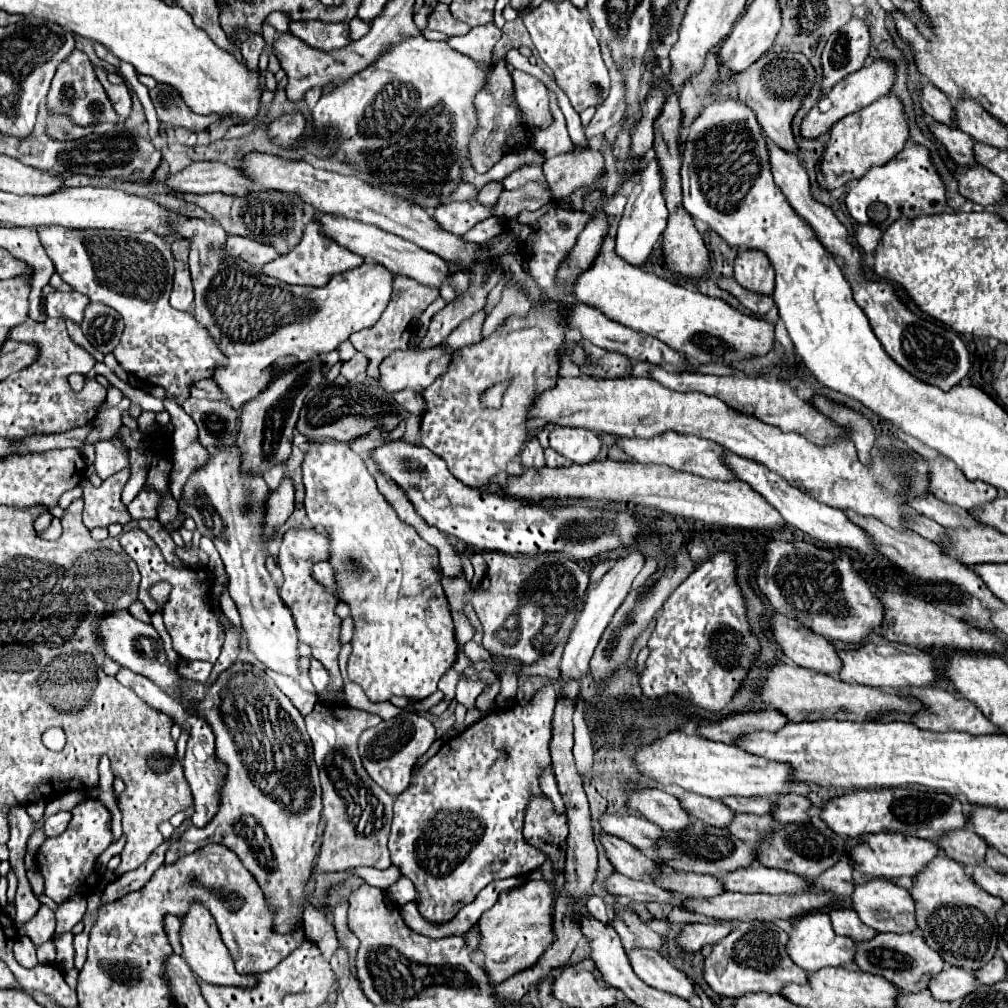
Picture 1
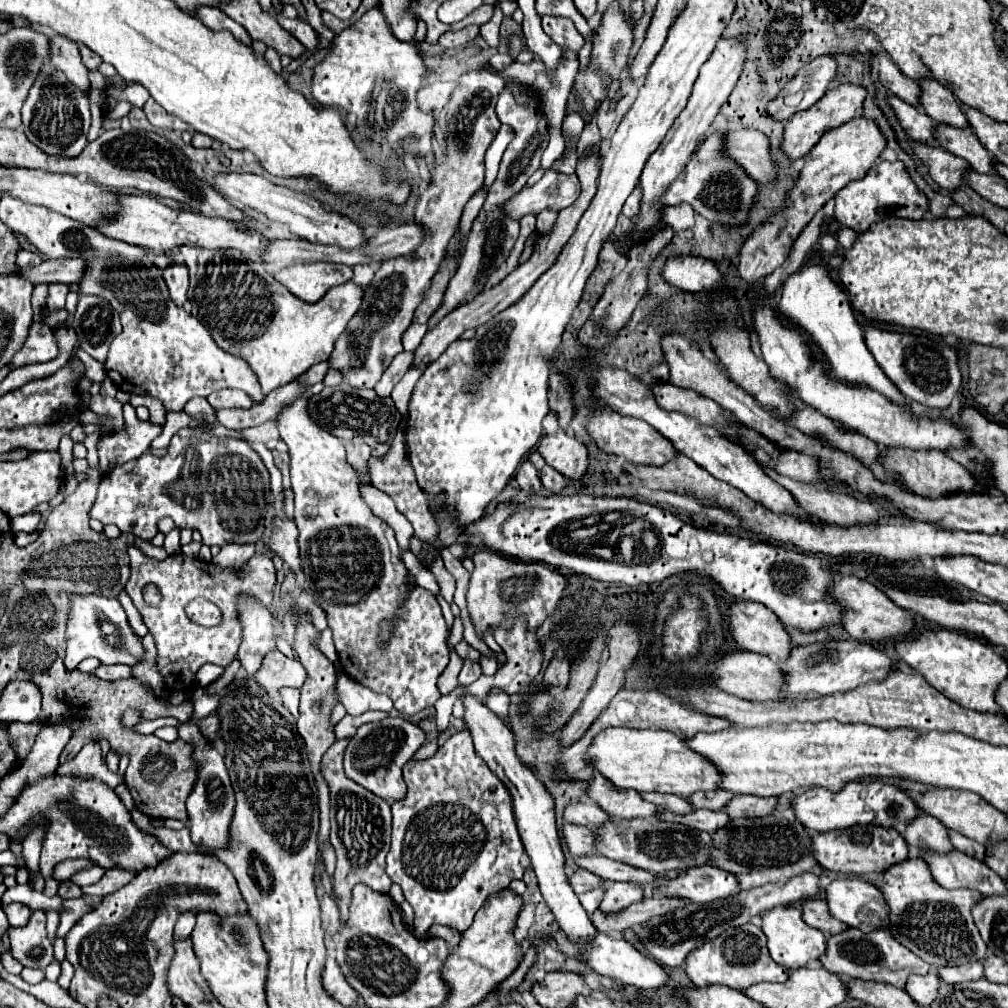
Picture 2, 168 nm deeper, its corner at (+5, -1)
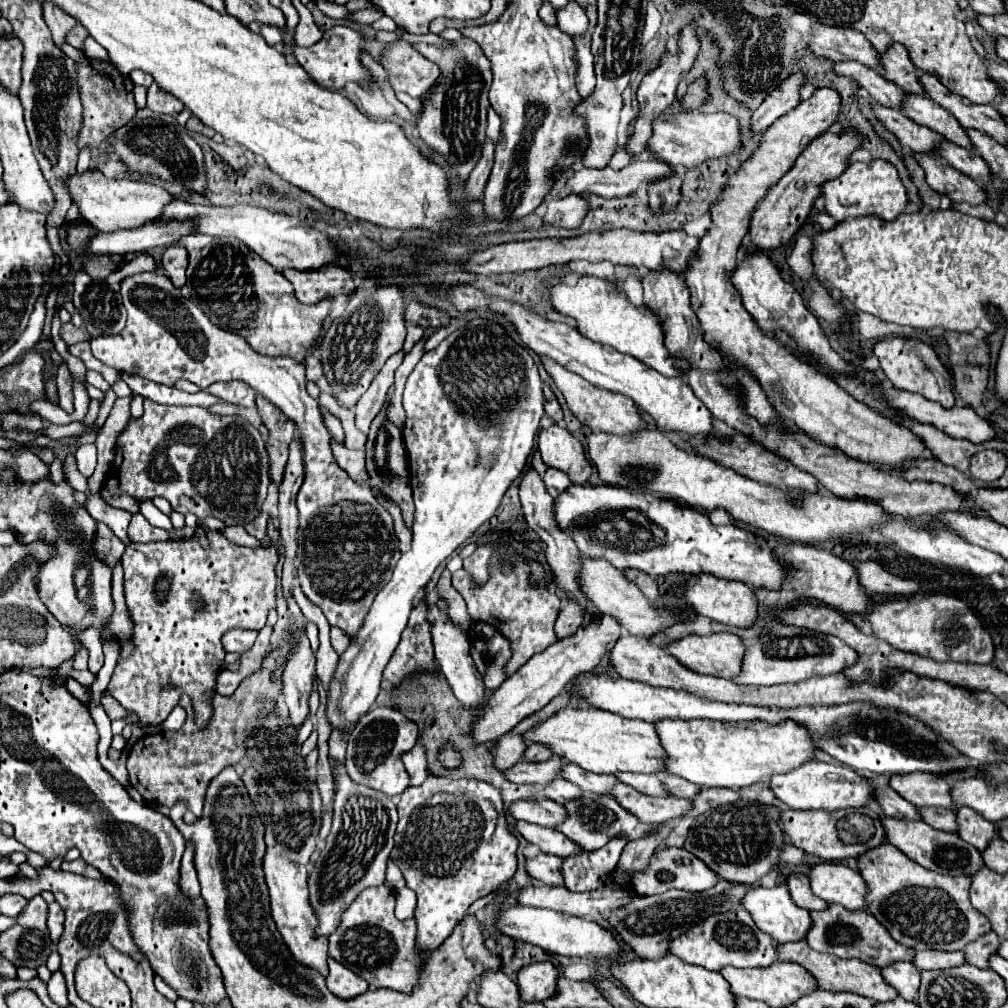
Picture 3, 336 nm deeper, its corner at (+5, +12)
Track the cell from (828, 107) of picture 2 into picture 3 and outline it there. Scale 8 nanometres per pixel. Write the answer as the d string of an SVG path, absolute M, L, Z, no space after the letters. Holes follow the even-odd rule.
M818 88L806 102L790 110L790 114L778 118L778 122L764 132L760 146L752 152L752 156L734 174L730 174L718 202L710 206L712 226L700 238L698 254L694 254L684 274L692 292L692 308L706 338L714 338L714 342L718 342L718 346L722 346L730 358L746 362L746 366L758 374L770 404L782 414L782 418L790 418L790 422L794 422L814 440L834 446L854 460L878 462L878 466L894 466L894 462L902 462L902 458L932 458L932 454L926 452L926 446L914 438L914 434L902 430L902 426L894 426L890 418L874 414L874 410L868 406L862 406L862 402L834 386L834 380L826 378L814 366L808 366L790 350L782 348L770 334L764 334L756 320L746 312L740 294L730 284L730 274L736 268L736 252L742 238L748 234L748 220L756 204L766 196L768 188L794 166L802 150L806 150L814 138L824 134L834 124L838 110L838 92Z

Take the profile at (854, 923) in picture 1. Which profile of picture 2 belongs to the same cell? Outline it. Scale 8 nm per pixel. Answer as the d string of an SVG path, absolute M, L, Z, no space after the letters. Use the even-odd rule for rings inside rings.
M808 899L802 905L802 913L804 913L804 921L814 927L824 931L826 935L838 935L844 933L848 927L844 923L840 923L838 919L834 919L828 911L828 903L824 899Z

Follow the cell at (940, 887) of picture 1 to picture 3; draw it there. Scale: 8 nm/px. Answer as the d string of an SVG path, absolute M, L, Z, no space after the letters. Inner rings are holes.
M888 842L866 850L856 860L868 890L866 910L882 922L898 944L914 950L964 950L968 942L990 930L986 916L970 904L968 876L934 874L916 862L910 862L906 854L894 850Z

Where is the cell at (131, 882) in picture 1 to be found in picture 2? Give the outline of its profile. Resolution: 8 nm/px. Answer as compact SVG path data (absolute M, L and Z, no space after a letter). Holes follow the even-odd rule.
M82 895L80 899L66 899L60 911L60 925L56 937L64 937L82 919L82 915L90 913L102 899L102 895Z

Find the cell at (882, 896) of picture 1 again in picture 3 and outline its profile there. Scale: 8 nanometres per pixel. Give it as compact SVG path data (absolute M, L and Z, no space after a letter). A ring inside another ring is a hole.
M822 862L810 868L810 888L812 892L828 904L842 904L850 910L864 910L866 886L862 876L842 864Z

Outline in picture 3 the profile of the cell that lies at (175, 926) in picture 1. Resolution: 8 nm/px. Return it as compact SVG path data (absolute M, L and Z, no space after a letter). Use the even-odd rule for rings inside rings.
M186 844L186 852L182 856L180 886L182 886L182 892L190 898L196 898L200 894L200 882L198 882L198 874L194 868L194 848L190 844Z

